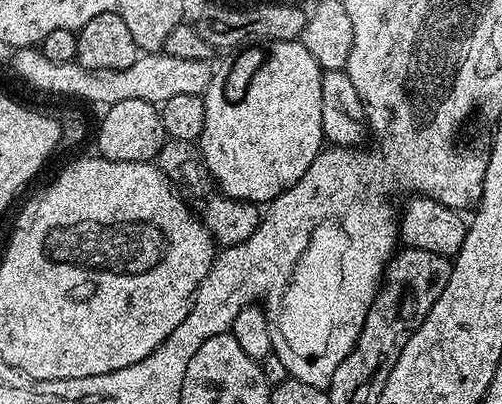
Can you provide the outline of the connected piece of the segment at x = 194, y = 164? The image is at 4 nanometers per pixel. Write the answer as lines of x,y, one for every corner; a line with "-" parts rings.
175,137
167,139
160,147
156,164
158,170
170,180
171,185
181,190
183,194
189,195
191,193
196,200
202,201
200,220
210,230
210,236
214,238
219,246
239,245
241,241
250,238
252,231
259,223
260,209
257,209
250,202
253,200
239,199
234,195
223,195
211,184
203,162
200,160
200,154
195,142
181,141

